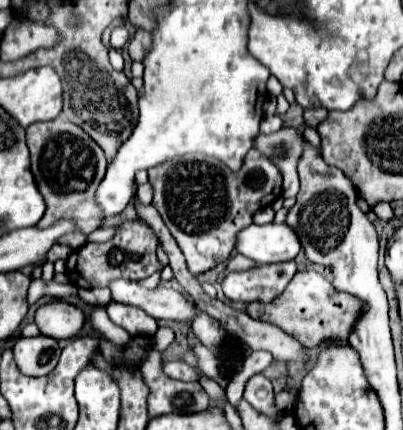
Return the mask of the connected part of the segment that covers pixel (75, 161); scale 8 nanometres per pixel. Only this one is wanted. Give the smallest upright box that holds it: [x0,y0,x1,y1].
[27,116,107,234]

